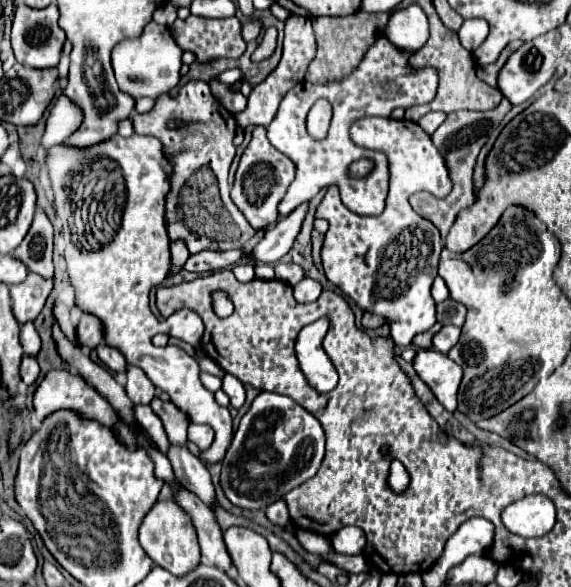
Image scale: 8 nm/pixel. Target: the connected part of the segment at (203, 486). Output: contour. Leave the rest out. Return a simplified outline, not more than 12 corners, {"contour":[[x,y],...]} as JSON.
{"contour":[[169,444],[177,482],[213,506],[211,474],[187,446]]}

